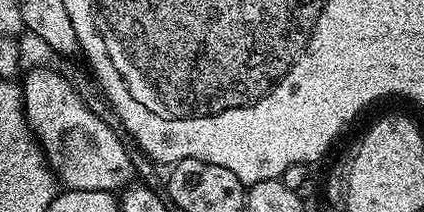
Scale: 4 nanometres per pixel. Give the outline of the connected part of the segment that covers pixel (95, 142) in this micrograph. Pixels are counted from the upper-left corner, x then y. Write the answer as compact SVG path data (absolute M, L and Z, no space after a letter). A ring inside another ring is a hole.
M36 67L26 75L22 82L24 116L57 180L73 191L90 189L116 193L128 187L134 179L132 159L123 141L116 136L117 128L99 119L84 104L83 97L72 91L72 83L66 76L48 67Z

